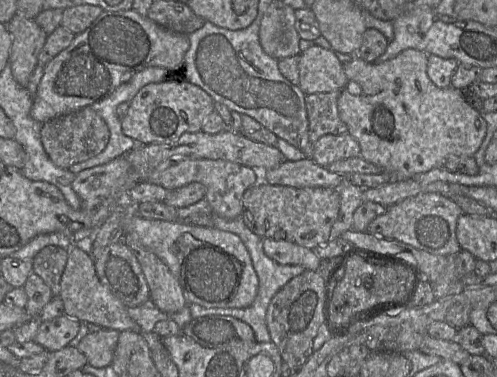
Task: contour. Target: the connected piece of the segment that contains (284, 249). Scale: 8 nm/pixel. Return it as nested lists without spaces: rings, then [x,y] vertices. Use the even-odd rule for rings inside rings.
[[[262,238],[264,253],[282,265],[300,265],[306,270],[318,271],[320,257],[314,250],[285,240]]]

